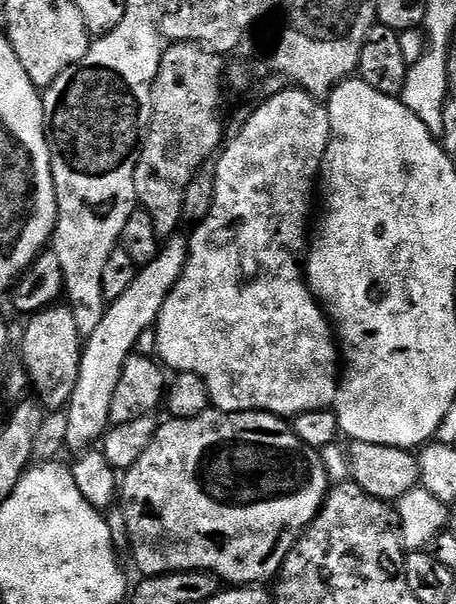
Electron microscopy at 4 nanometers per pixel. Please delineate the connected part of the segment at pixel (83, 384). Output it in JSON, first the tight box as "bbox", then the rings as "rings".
{"bbox":[65,236,188,452],"rings":[[[170,236],[150,263],[139,269],[136,280],[124,291],[120,300],[109,303],[104,312],[104,320],[86,339],[82,348],[80,372],[76,376],[76,392],[72,392],[70,403],[65,406],[68,420],[66,446],[74,452],[89,450],[110,429],[110,409],[112,408],[112,392],[120,378],[120,372],[126,361],[134,353],[136,336],[140,332],[151,329],[158,321],[160,308],[169,296],[183,272],[188,253],[188,242],[185,237]]]}

